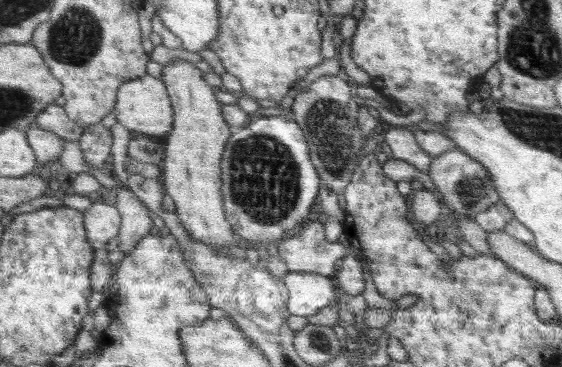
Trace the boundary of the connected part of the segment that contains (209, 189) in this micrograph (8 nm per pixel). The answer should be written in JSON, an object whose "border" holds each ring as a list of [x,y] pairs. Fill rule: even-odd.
{"border":[[[176,59],[166,65],[163,80],[166,82],[172,103],[175,109],[175,128],[172,130],[167,142],[167,158],[164,166],[164,183],[169,194],[176,203],[177,213],[182,218],[183,224],[190,231],[194,239],[204,241],[214,247],[230,247],[230,245],[242,246],[234,240],[234,231],[232,230],[225,212],[225,201],[223,198],[223,180],[222,180],[222,159],[224,148],[227,148],[226,142],[230,137],[230,128],[227,120],[223,117],[223,107],[216,96],[212,86],[206,82],[206,74],[196,66],[194,62],[188,60]]]}

